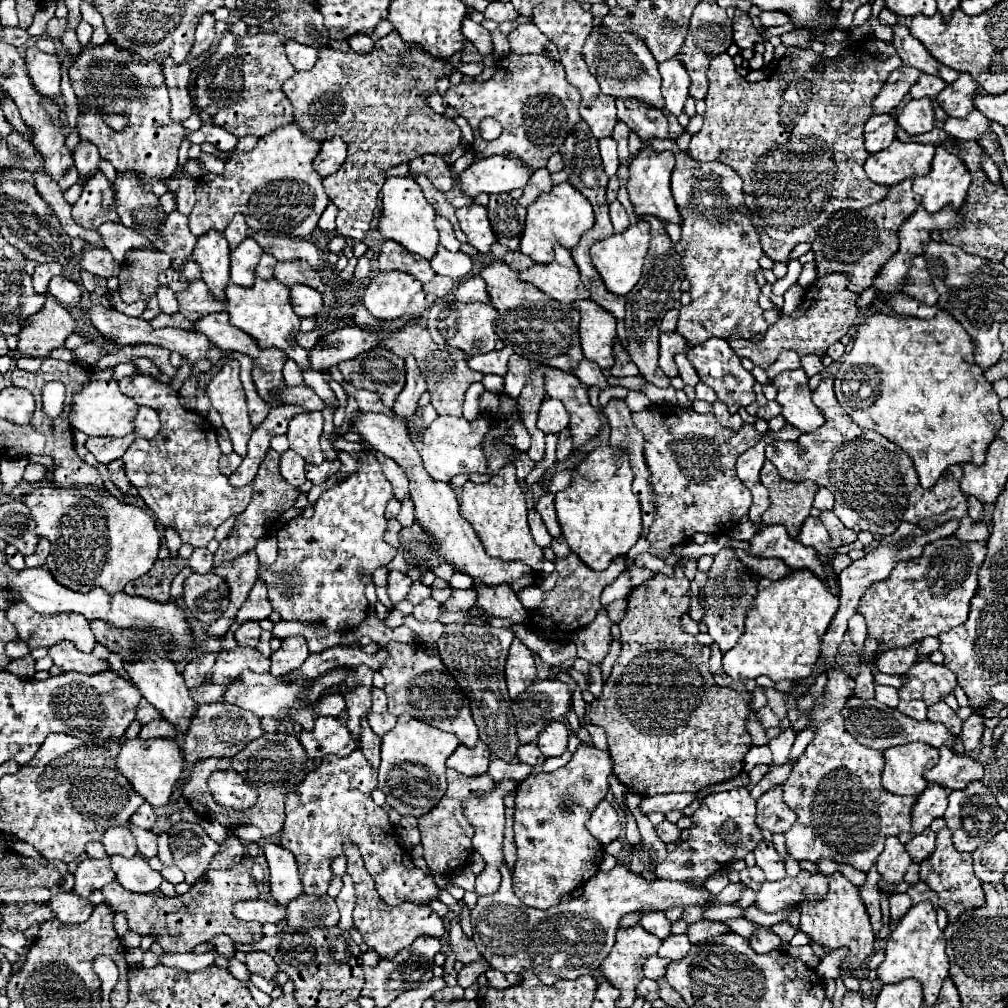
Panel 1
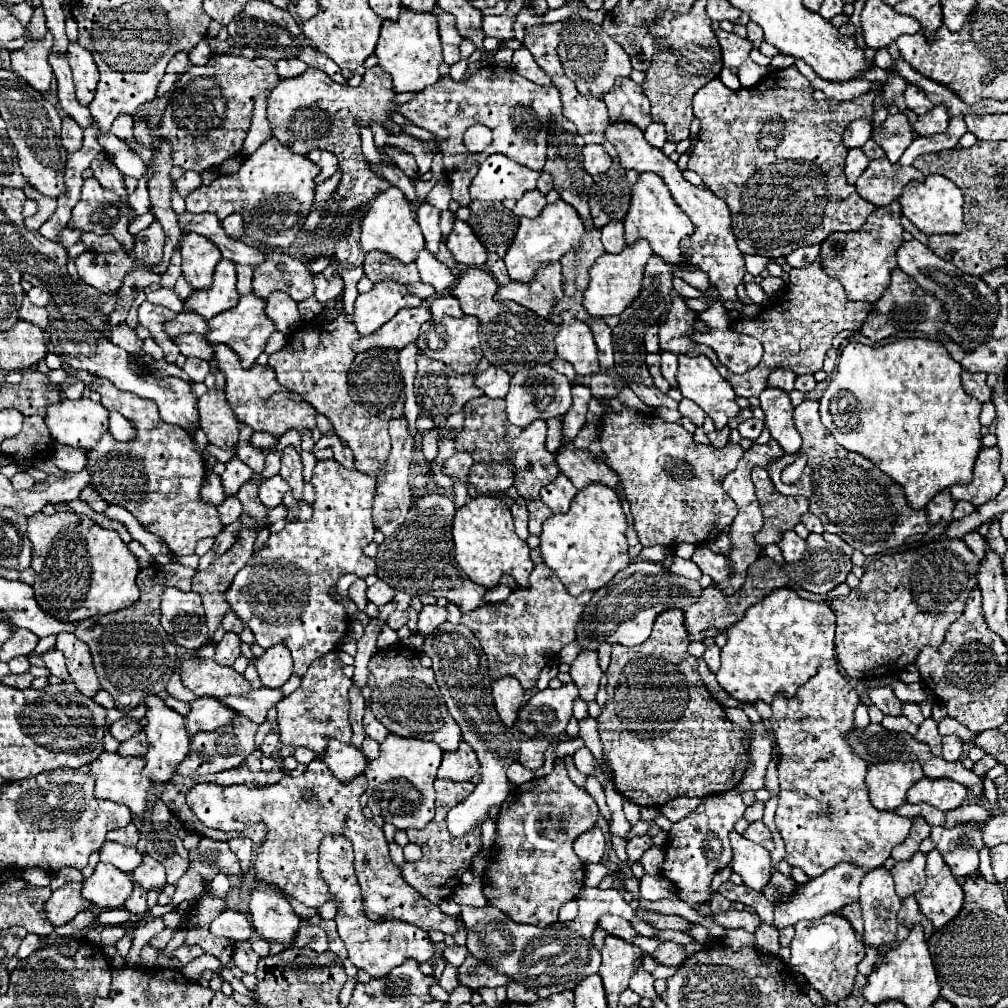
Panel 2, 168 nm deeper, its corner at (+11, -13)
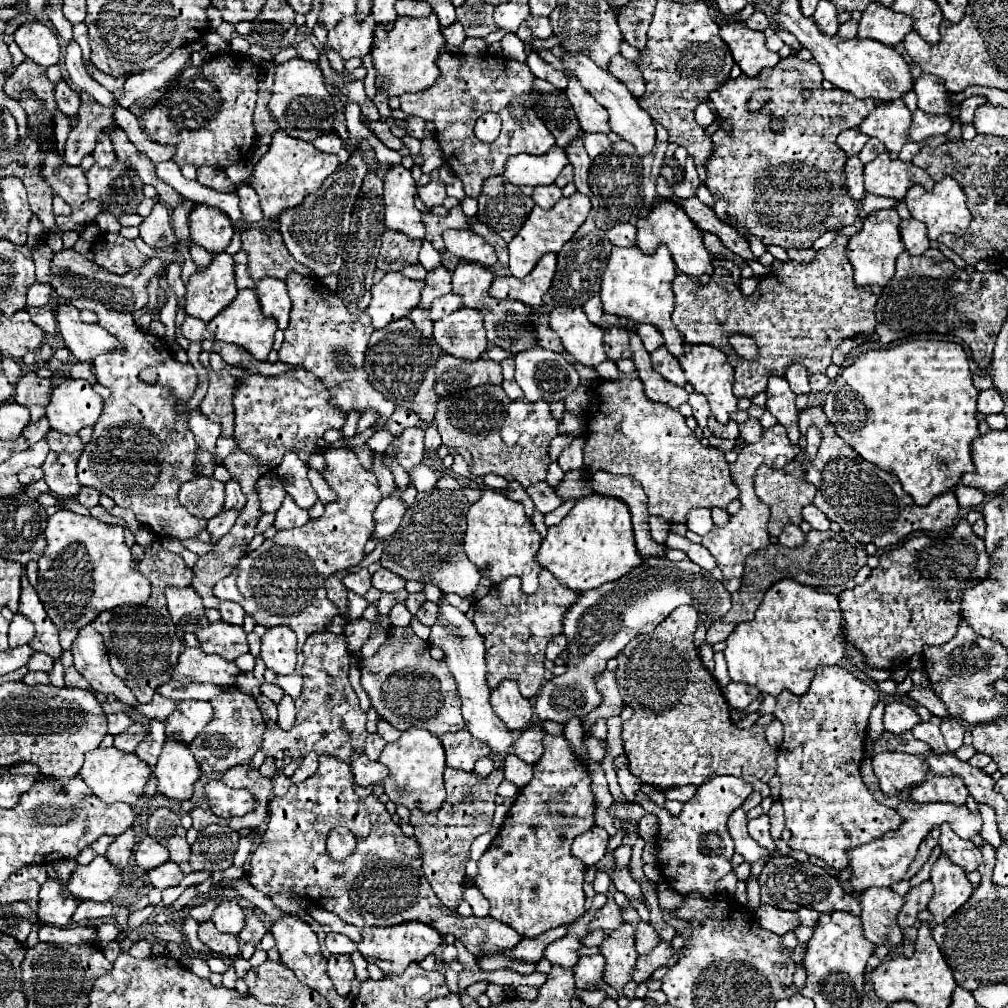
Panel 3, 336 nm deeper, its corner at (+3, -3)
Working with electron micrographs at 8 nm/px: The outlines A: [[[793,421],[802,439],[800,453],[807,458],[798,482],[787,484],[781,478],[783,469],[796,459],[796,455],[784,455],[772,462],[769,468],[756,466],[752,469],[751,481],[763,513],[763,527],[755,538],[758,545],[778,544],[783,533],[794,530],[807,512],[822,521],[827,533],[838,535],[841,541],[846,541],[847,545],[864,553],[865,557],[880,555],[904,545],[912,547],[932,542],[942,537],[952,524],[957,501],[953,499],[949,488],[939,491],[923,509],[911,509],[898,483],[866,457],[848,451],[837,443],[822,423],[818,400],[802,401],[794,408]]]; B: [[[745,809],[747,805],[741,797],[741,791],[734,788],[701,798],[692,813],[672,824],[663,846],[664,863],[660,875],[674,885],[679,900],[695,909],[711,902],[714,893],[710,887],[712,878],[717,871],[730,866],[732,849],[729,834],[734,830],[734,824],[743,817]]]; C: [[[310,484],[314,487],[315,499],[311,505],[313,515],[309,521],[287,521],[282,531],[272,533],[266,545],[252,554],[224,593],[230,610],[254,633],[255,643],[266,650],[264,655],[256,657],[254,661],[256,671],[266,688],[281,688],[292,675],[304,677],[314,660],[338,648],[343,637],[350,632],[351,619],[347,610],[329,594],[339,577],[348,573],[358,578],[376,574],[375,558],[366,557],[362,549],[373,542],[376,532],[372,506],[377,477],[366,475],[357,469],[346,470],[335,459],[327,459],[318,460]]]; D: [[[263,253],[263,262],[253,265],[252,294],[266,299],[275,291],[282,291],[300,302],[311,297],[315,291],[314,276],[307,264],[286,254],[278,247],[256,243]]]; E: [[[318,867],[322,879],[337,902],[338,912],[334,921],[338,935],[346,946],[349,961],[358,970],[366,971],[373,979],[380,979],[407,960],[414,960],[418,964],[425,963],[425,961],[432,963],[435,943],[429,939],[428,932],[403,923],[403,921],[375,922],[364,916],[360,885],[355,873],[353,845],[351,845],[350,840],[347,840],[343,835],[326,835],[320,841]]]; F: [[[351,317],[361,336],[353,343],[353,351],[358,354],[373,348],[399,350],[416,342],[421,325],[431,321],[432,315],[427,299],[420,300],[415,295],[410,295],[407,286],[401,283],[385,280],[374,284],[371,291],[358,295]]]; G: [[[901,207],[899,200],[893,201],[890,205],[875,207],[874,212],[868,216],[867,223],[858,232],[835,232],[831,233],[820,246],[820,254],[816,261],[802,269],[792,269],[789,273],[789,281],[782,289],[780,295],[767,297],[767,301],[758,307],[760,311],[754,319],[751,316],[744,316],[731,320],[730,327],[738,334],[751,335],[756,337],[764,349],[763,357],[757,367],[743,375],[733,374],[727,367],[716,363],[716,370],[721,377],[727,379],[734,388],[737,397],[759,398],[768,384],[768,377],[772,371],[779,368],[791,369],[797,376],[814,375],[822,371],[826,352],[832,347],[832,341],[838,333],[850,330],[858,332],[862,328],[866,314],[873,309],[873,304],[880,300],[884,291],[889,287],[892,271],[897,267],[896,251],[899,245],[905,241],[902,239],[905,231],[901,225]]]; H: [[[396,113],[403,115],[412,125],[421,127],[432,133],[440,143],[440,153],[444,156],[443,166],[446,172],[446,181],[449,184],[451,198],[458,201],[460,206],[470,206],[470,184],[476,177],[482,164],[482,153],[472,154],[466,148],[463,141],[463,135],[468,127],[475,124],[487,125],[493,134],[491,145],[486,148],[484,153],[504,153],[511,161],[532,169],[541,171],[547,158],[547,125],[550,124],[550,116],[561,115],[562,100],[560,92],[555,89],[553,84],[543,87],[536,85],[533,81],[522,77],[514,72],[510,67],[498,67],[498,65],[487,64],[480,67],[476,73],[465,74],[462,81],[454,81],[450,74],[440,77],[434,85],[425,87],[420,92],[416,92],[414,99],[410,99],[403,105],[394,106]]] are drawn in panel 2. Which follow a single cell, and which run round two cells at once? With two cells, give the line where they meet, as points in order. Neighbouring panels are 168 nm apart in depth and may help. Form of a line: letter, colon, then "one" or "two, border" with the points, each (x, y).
A: two, border (767, 468), (766, 472), (773, 486), (782, 494), (802, 495), (809, 502), (809, 511)
B: one
C: two, border (265, 648), (271, 644), (281, 642), (289, 651), (292, 659), (293, 674)
D: one
E: one
F: two, border (421, 301), (414, 306), (405, 306), (380, 327), (368, 335), (361, 336)
G: two, border (819, 254), (821, 265), (841, 285), (849, 299), (868, 301), (872, 304)
H: one

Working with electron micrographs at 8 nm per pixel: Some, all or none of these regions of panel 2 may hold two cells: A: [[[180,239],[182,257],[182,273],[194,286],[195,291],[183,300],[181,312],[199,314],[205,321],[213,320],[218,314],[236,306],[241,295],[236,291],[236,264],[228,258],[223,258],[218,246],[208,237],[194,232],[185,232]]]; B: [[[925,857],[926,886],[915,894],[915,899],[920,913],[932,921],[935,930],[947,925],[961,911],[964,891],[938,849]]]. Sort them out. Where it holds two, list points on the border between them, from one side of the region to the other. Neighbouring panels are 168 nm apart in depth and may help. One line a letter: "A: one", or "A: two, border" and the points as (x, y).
A: two, border (223, 258), (213, 267), (211, 285), (207, 288), (195, 289)
B: one

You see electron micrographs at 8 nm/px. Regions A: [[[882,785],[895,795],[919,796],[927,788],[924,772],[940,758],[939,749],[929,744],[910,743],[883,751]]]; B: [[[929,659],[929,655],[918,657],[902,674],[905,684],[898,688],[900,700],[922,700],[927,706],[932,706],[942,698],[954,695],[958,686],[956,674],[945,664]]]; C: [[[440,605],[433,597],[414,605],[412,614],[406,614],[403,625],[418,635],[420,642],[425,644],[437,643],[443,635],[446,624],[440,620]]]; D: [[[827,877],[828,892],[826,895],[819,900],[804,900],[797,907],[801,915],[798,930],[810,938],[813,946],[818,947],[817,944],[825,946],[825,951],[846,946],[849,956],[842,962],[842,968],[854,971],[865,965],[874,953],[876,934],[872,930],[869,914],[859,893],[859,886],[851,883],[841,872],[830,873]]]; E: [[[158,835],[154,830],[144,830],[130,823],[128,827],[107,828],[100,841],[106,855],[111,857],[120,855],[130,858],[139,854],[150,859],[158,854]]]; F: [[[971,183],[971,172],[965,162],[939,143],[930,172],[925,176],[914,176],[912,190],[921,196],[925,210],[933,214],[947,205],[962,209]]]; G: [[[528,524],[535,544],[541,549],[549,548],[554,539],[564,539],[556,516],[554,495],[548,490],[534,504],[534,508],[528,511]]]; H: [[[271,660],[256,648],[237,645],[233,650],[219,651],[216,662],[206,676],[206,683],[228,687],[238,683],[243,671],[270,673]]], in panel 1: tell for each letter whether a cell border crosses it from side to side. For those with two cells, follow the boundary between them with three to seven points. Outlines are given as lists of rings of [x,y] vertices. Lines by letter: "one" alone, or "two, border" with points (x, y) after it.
A: one
B: one
C: two, border (411, 614), (419, 621), (432, 622), (439, 619)
D: one
E: two, border (128, 827), (136, 843), (138, 853)
F: one
G: two, border (533, 509), (538, 513), (546, 529), (554, 538)
H: one

